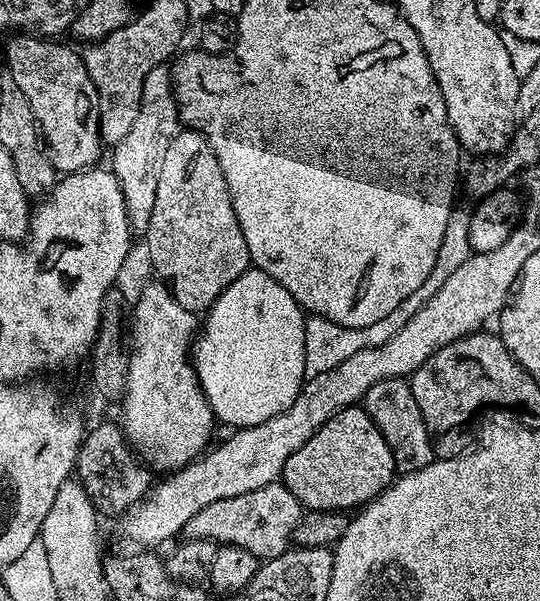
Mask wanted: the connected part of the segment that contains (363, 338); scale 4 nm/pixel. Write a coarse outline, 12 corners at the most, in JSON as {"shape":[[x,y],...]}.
{"shape":[[471,206],[452,207],[434,269],[369,327],[305,318],[305,376],[390,341],[474,253]]}

